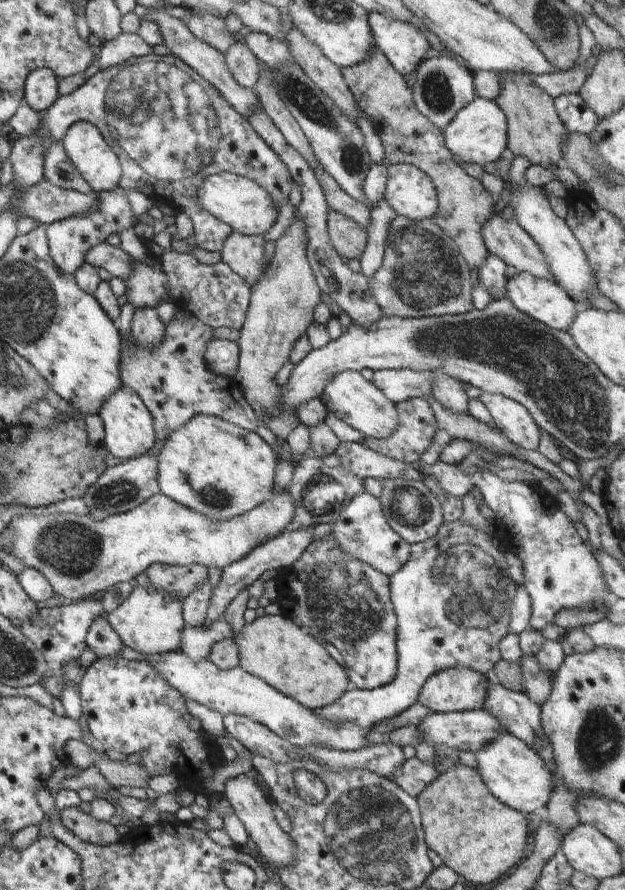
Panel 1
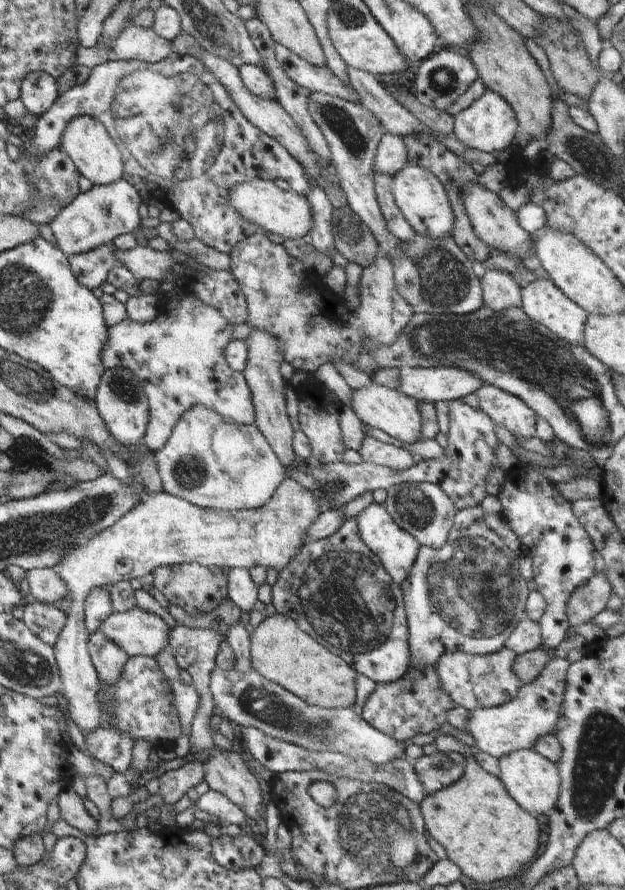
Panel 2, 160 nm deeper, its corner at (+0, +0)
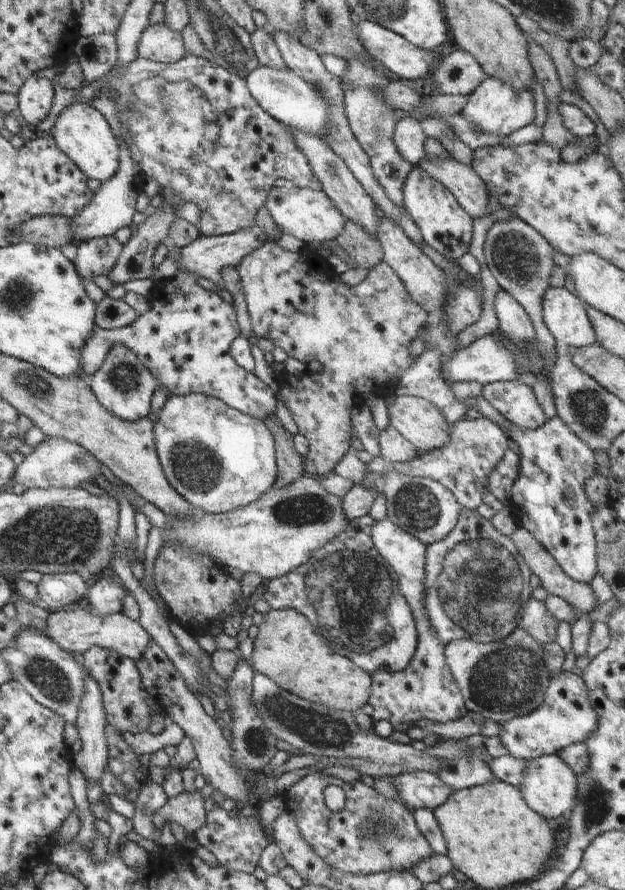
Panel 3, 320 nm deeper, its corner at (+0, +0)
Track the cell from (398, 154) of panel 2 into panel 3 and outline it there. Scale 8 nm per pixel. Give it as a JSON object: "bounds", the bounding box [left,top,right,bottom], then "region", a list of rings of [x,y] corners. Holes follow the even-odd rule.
{"bounds":[393,115,429,167],"region":[[[410,115],[403,116],[395,124],[393,134],[398,152],[415,167],[426,156],[425,145],[429,141],[422,130],[421,122],[422,120]]]}

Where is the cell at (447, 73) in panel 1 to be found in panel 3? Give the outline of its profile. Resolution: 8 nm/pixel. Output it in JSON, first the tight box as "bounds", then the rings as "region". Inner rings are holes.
{"bounds":[430,49,487,96],"region":[[[462,49],[434,64],[430,76],[438,82],[436,94],[470,96],[487,77],[478,61]]]}

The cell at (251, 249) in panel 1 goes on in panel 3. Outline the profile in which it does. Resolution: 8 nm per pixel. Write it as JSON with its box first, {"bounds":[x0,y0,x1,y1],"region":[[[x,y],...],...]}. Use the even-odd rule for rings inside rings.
{"bounds":[236,240,431,479],"region":[[[268,240],[265,243],[262,243],[254,252],[251,252],[249,255],[246,255],[236,266],[238,274],[240,275],[240,280],[242,281],[242,286],[244,287],[244,296],[247,304],[248,312],[250,313],[251,325],[254,334],[254,341],[260,338],[267,338],[272,340],[276,347],[282,348],[286,354],[300,362],[304,362],[308,365],[312,360],[320,362],[324,366],[322,372],[313,372],[312,374],[302,374],[302,376],[295,376],[288,372],[283,372],[280,375],[276,376],[276,380],[279,384],[278,391],[276,394],[280,394],[280,399],[286,404],[288,412],[292,415],[292,420],[298,426],[298,432],[302,436],[306,437],[309,449],[308,454],[303,459],[303,467],[309,476],[312,478],[321,479],[325,476],[333,474],[335,466],[343,459],[343,456],[347,453],[349,446],[351,445],[352,430],[353,427],[350,421],[350,412],[354,408],[354,396],[362,391],[371,392],[380,397],[384,397],[388,387],[391,386],[391,381],[393,378],[399,378],[399,376],[408,370],[411,367],[413,362],[416,362],[418,357],[415,357],[410,353],[408,347],[410,342],[414,340],[414,337],[417,336],[417,332],[420,330],[420,327],[431,320],[429,314],[422,310],[421,306],[418,306],[417,303],[413,301],[413,298],[410,298],[410,295],[407,293],[406,287],[400,277],[390,268],[390,265],[386,261],[382,261],[379,265],[376,265],[374,268],[371,268],[368,273],[367,278],[363,283],[360,283],[356,287],[348,286],[341,282],[339,275],[336,276],[334,272],[328,272],[326,268],[326,276],[324,275],[324,266],[318,262],[312,262],[306,254],[293,253],[287,251],[279,246],[277,246],[274,240]]]}

